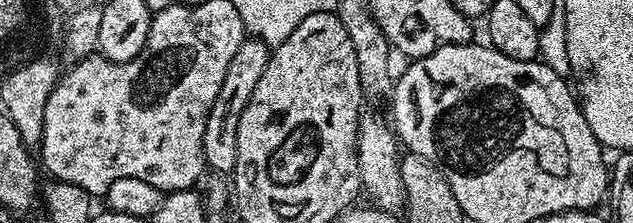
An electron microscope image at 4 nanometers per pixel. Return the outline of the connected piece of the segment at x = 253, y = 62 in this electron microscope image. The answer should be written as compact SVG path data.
M258 38L244 39L243 44L237 50L237 54L233 54L233 62L229 62L229 70L225 74L225 78L221 82L221 90L217 90L217 102L213 102L213 110L209 110L209 118L205 122L205 134L203 135L203 163L208 169L211 168L215 171L215 174L223 174L219 172L227 172L227 174L234 173L235 163L237 162L237 122L241 122L241 110L245 110L245 106L249 102L249 98L253 98L253 90L257 87L257 81L261 79L261 74L265 74L265 66L269 62L272 49L267 47L267 43Z

